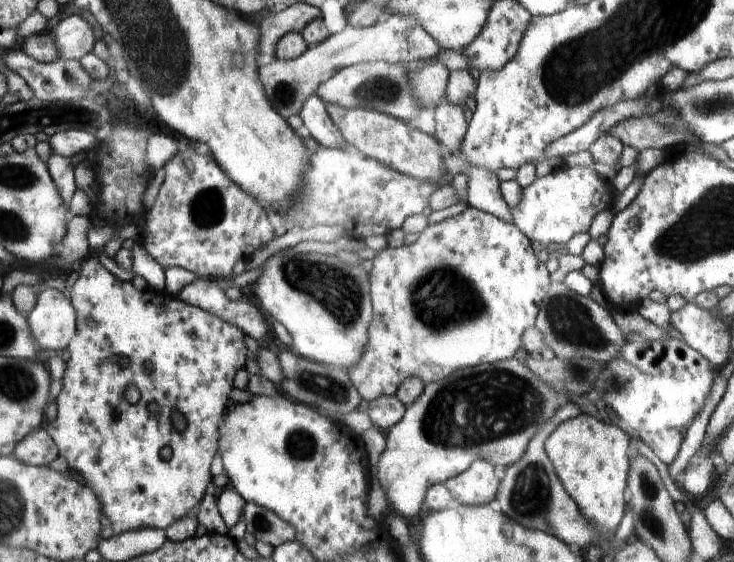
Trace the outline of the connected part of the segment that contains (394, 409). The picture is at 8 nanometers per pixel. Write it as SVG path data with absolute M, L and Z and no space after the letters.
M394 395L369 400L368 410L365 413L368 414L368 418L372 420L374 426L387 432L402 420L404 412L406 412L406 407Z

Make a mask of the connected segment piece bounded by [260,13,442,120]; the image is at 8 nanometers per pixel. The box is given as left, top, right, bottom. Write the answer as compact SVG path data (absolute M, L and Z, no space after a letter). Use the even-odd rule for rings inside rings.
M389 14L372 26L348 24L340 32L331 34L324 42L307 49L292 60L275 59L260 67L260 80L268 98L268 104L286 120L299 114L304 102L316 93L318 87L330 80L339 70L366 61L386 61L407 65L412 60L429 60L442 51L438 42L422 28L416 14Z

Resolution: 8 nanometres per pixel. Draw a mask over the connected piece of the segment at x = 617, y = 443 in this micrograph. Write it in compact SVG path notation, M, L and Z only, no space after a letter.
M583 412L576 418L562 422L545 440L546 454L566 492L577 504L580 514L610 536L615 534L626 512L624 490L630 470L626 454L628 442L630 438L620 430L619 424L605 424Z

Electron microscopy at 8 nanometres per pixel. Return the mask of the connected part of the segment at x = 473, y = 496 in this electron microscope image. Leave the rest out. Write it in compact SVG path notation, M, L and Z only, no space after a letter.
M474 460L466 471L445 482L451 496L460 504L488 505L498 496L502 478L498 480L494 474L494 464L488 460Z

